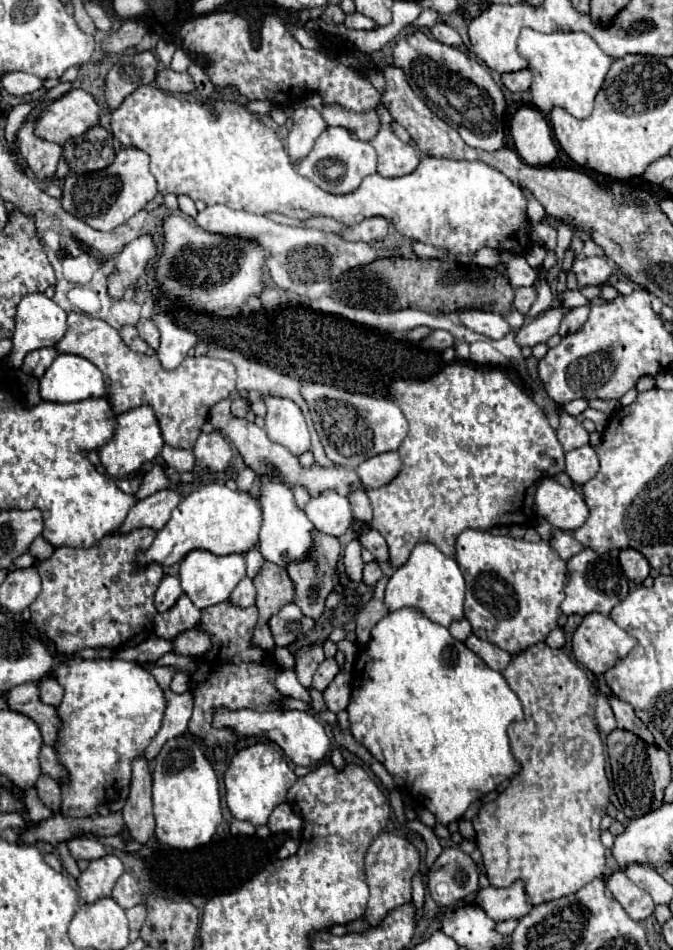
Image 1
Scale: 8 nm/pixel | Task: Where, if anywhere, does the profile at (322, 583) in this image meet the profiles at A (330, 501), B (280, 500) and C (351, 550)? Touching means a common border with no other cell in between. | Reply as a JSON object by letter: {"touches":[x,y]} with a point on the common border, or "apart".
{"A":{"touches":[325,533]},"B":{"touches":[307,551]},"C":{"touches":[341,555]}}

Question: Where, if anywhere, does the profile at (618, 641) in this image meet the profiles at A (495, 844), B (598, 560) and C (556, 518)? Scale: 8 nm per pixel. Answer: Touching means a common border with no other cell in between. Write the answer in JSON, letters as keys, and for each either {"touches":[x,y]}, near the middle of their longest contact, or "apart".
{"A":{"touches":[580,664]},"B":{"touches":[596,612]},"C":"apart"}

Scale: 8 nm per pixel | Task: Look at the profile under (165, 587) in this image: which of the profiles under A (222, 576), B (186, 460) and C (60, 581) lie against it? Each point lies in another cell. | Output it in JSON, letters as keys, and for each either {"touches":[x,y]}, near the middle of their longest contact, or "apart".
{"A":{"touches":[180,585]},"B":"apart","C":{"touches":[155,593]}}

